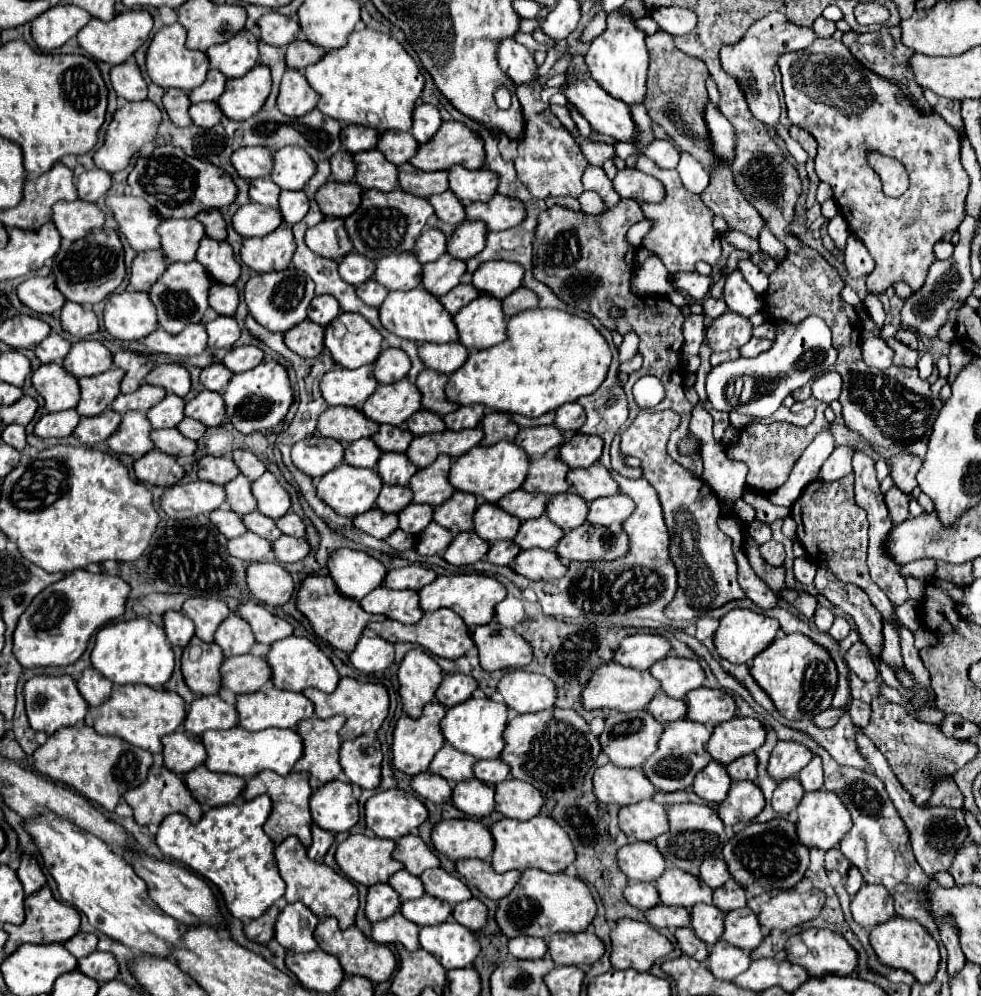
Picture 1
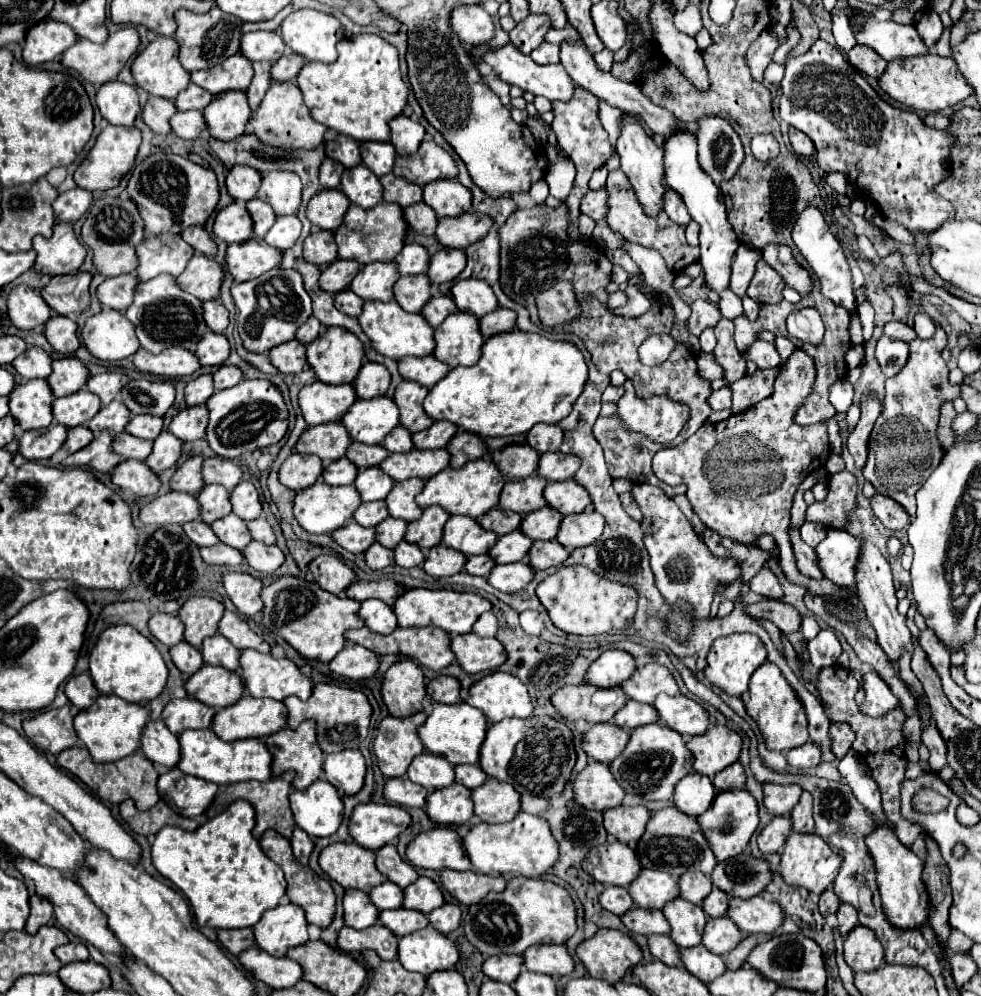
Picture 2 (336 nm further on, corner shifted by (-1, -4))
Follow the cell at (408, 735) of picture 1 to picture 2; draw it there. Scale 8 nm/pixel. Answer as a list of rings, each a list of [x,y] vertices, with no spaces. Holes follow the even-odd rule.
[[[416,712],[406,718],[386,716],[374,740],[374,754],[378,758],[378,768],[386,778],[402,778],[410,762],[424,752],[416,728],[426,720],[424,712]]]

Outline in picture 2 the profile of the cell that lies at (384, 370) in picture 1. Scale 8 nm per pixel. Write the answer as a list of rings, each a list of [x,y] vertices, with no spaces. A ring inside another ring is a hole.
[[[366,362],[354,380],[356,396],[364,400],[386,394],[388,386],[390,386],[390,374],[382,364],[376,362]]]

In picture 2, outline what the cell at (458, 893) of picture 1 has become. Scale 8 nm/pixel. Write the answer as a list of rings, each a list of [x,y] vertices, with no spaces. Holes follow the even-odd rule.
[[[418,878],[402,892],[404,892],[402,906],[424,912],[424,914],[430,914],[434,908],[440,908],[444,904],[444,896],[440,888],[430,878]]]

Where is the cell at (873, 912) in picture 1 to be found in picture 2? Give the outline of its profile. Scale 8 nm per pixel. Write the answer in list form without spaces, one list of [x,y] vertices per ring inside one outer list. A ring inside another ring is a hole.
[[[856,926],[844,938],[844,960],[854,972],[872,972],[884,964],[884,948],[870,928]]]

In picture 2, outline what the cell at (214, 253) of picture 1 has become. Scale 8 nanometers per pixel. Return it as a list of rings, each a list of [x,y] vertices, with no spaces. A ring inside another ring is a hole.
[[[196,252],[188,262],[186,270],[176,278],[176,284],[178,288],[206,302],[206,300],[214,300],[220,294],[222,276],[224,276],[222,266],[216,260],[200,256]]]

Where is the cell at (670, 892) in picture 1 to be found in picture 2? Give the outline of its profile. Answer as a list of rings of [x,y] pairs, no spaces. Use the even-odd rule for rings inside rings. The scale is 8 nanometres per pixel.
[[[640,870],[638,878],[628,886],[628,894],[634,900],[634,906],[646,908],[646,910],[660,910],[666,902],[674,900],[680,890],[678,882],[668,876],[666,872],[656,870]]]

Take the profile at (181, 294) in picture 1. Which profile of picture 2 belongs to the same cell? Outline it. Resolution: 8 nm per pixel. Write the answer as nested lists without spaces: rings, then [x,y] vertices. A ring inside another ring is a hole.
[[[160,274],[148,282],[140,282],[134,292],[132,306],[124,312],[124,316],[136,326],[136,336],[140,340],[140,348],[156,354],[170,346],[188,348],[194,352],[198,340],[206,332],[206,324],[202,318],[202,302],[192,294],[180,290],[176,286],[174,276]]]

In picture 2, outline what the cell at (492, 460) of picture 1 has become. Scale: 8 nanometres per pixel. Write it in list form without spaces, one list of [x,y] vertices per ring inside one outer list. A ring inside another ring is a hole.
[[[478,458],[458,470],[444,468],[436,476],[428,478],[424,484],[424,490],[416,496],[416,504],[420,508],[428,508],[436,504],[436,506],[442,506],[448,514],[462,514],[476,520],[498,504],[502,486],[504,486],[504,478],[500,476],[496,464],[490,458]]]

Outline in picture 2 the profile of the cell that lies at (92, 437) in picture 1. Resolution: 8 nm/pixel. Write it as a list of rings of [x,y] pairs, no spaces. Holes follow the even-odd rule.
[[[76,426],[76,428],[70,428],[68,430],[68,438],[66,438],[66,444],[64,448],[72,454],[72,452],[78,452],[80,448],[84,448],[86,444],[92,442],[92,432],[86,428],[86,426]]]

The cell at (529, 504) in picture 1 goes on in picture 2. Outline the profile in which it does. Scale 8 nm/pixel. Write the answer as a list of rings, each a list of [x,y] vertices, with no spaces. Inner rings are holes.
[[[492,508],[492,512],[486,512],[480,520],[480,526],[488,532],[494,532],[496,536],[504,536],[510,534],[512,530],[516,530],[520,526],[522,516],[518,516],[516,512],[506,512],[500,508]]]

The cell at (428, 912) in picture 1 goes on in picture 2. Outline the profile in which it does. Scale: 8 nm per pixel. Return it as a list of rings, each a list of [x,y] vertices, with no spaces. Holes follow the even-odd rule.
[[[408,908],[382,910],[378,918],[380,918],[380,924],[384,924],[390,932],[394,932],[396,938],[402,938],[406,934],[412,934],[428,926],[428,918],[422,912],[408,910]]]

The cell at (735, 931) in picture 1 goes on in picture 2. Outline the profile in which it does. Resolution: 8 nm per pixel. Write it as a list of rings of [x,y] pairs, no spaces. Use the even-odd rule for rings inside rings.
[[[728,916],[710,918],[704,926],[702,946],[706,946],[710,952],[714,952],[718,956],[728,954],[732,948],[738,946],[740,940],[742,940],[742,934],[736,928],[736,924],[732,924],[732,920]]]

